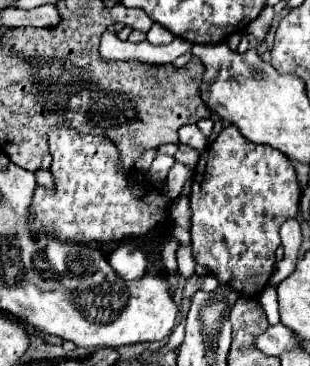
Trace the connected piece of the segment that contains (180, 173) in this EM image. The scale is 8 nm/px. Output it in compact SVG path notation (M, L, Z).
M52 126L50 128L50 152L52 152L52 176L54 176L54 186L56 190L46 190L42 186L36 188L30 214L32 214L32 232L46 232L46 234L56 234L62 240L74 240L80 244L92 244L92 242L118 242L128 236L142 236L150 232L156 224L166 220L166 202L172 202L180 196L184 184L192 178L192 168L186 164L176 162L168 174L164 194L160 198L150 198L150 192L146 192L144 198L144 184L140 182L130 182L130 172L124 172L118 168L118 148L102 136L82 136L72 128L66 126Z

